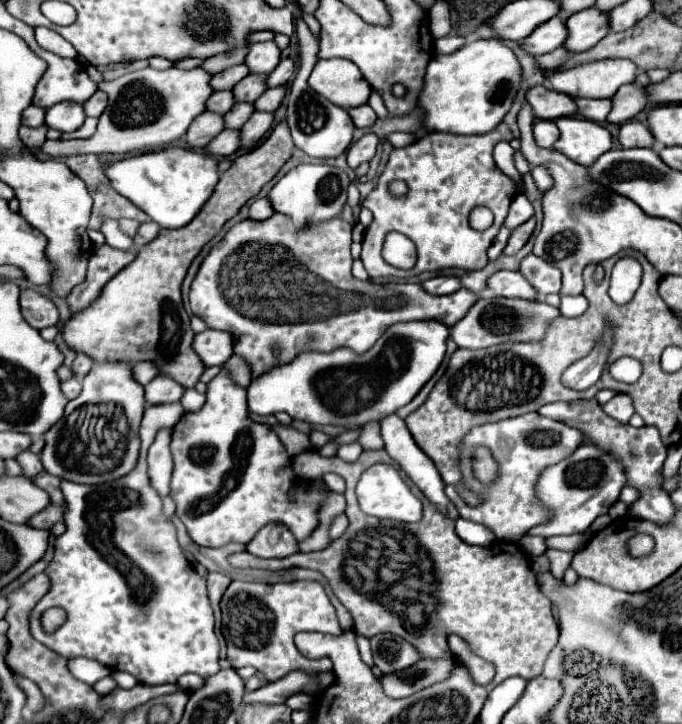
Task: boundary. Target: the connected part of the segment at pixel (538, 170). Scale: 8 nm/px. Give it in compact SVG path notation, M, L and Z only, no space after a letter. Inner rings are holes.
M538 166L532 169L532 176L534 182L540 190L548 190L548 170L544 166Z

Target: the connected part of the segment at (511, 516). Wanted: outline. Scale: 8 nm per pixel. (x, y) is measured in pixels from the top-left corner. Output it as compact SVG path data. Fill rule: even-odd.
M538 412L510 418L510 420L502 420L498 424L484 424L484 426L472 428L462 444L460 470L464 474L466 486L470 490L482 494L486 498L486 502L480 508L466 506L466 502L458 496L456 486L446 486L446 496L456 506L458 514L462 518L478 522L478 524L486 524L496 534L498 540L518 542L524 534L528 534L530 528L548 522L550 514L552 514L536 496L536 482L538 482L540 474L548 466L558 464L560 460L568 458L582 442L584 442L584 434L580 430L570 428L558 420L544 418ZM478 446L486 446L492 452L498 466L502 466L502 474L498 474L496 482L492 482L490 486L484 486L474 476L474 470L470 468L472 466L472 452Z

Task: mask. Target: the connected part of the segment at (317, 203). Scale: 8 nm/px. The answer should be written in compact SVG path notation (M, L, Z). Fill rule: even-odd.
M300 164L292 168L270 192L270 202L276 212L292 216L296 226L330 220L342 212L342 206L346 204L346 190L348 190L350 178L346 172L334 166L314 166L314 164Z

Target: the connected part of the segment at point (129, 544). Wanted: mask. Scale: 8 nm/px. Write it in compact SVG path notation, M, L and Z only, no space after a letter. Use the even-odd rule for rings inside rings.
M158 404L146 408L140 426L140 458L130 476L102 486L70 484L68 480L62 482L62 492L68 506L64 516L66 532L56 538L54 558L46 568L52 588L36 604L30 616L32 636L60 656L92 658L110 670L130 672L138 678L138 682L150 686L166 682L174 684L182 674L188 672L208 678L220 670L220 646L214 634L214 614L206 594L206 578L202 578L184 556L184 550L176 540L176 526L164 516L162 498L150 486L146 466L146 452L154 442L156 432L164 426L174 426L182 414L184 408L180 404ZM48 608L62 608L66 612L66 622L54 632L46 632L40 622L44 610Z

